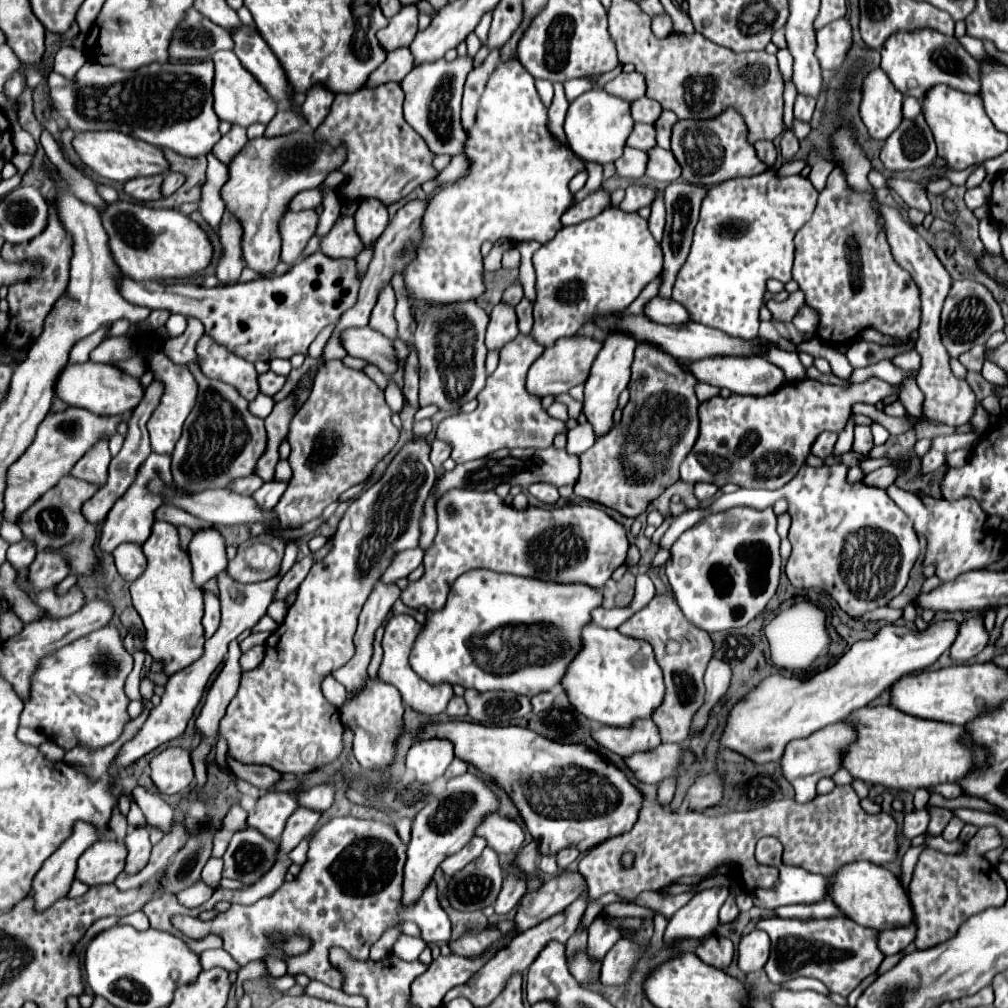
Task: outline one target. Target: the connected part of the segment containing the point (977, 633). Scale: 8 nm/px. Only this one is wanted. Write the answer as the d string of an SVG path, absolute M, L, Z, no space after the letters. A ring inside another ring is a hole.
M975 617L969 621L961 623L959 635L955 639L955 643L951 645L951 659L955 661L967 661L971 657L975 657L977 653L983 651L983 647L987 645L989 633L983 627L983 617Z

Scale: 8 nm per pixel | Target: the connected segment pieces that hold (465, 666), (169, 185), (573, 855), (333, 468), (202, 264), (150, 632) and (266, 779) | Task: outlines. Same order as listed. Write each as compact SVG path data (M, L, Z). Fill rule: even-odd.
M471 569L453 583L443 611L429 611L427 623L419 633L409 663L427 683L447 681L477 691L513 691L535 697L559 685L571 659L583 649L581 631L591 623L591 611L601 607L603 593L583 583L553 583L535 577L517 577L489 569Z
M167 173L165 175L165 179L163 179L163 185L161 185L161 195L163 197L171 197L181 185L183 185L183 175L179 175L179 173Z
M565 847L565 849L561 849L555 857L557 857L559 867L563 869L563 867L569 867L569 865L579 857L579 851L577 851L575 847Z
M331 361L323 365L323 369L319 369L307 403L299 409L289 425L287 439L291 443L289 463L293 469L293 477L287 485L287 491L275 505L275 515L285 517L285 529L299 529L307 521L319 519L325 507L337 501L343 491L363 483L369 477L375 465L395 447L399 439L399 429L389 423L391 415L393 411L387 405L383 391L363 371L347 369L341 361Z
M117 201L101 213L109 235L109 247L121 273L135 281L187 279L201 275L213 261L213 245L207 233L187 215L175 209L149 209L139 203Z
M155 521L149 539L143 543L147 557L147 569L131 583L133 607L145 625L145 651L153 659L165 663L165 675L191 665L203 655L203 591L193 583L191 563L187 551L181 547L175 525L167 521Z
M227 757L227 763L231 765L231 769L241 777L245 779L247 783L259 787L261 791L269 791L269 787L281 779L281 773L267 767L267 765L245 765L245 763L239 763L239 761L233 761Z

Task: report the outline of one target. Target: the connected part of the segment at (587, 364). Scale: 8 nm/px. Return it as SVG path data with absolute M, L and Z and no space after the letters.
M581 335L559 339L553 347L545 349L543 355L531 365L531 369L527 373L527 391L535 397L541 397L541 399L547 395L569 393L571 387L587 381L589 369L591 369L601 347L603 347L603 343L599 343L591 337L581 337Z

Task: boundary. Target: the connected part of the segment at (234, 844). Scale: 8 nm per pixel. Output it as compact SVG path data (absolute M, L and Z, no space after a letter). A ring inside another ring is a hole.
M251 827L237 831L223 855L223 877L237 879L245 887L249 887L257 883L275 865L277 851L277 839L269 839Z

